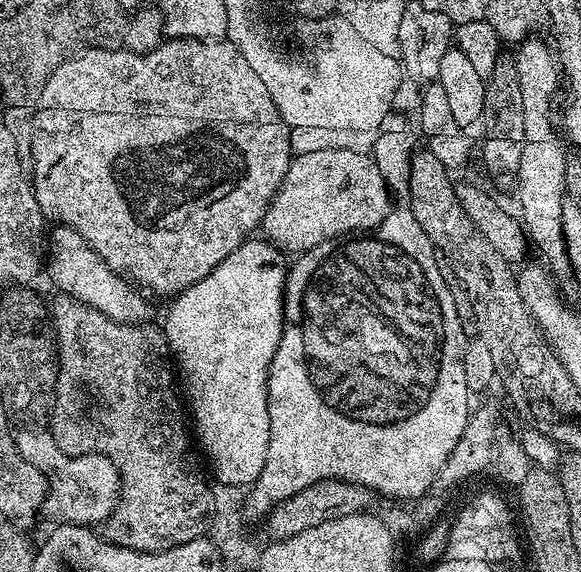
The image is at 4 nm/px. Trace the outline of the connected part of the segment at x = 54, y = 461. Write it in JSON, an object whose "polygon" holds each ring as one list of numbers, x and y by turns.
{"polygon":[[24,428,15,433,18,454,38,466,48,480,48,493,44,499,43,515,61,524,82,524,100,526,112,517,122,495,120,469,109,456,102,454,82,454,67,456,54,442,51,431,40,428]]}

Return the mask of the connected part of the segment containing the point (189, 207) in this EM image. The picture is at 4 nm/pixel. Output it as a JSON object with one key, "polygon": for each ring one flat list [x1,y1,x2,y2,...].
{"polygon":[[168,38,149,52,134,52,124,46,88,48,85,52,77,52,64,60,54,74,50,74,42,90,42,98,33,111,30,127,32,164,36,167,31,169,30,181,42,214,49,221,82,234,82,238,86,238,88,245,99,254,100,260,106,262,106,266,110,266,110,270,149,293,157,292,167,298,174,298,194,286,194,282,206,278,206,274,210,274,214,266,222,262,222,258,234,254,234,250,238,250,238,246,255,233,252,231,255,228,257,231,263,225,270,202,276,197,276,191,282,186,294,159,288,127,280,117,278,106,274,106,270,98,270,90,266,90,262,78,254,74,250,62,242,58,235,44,227,38]]}

